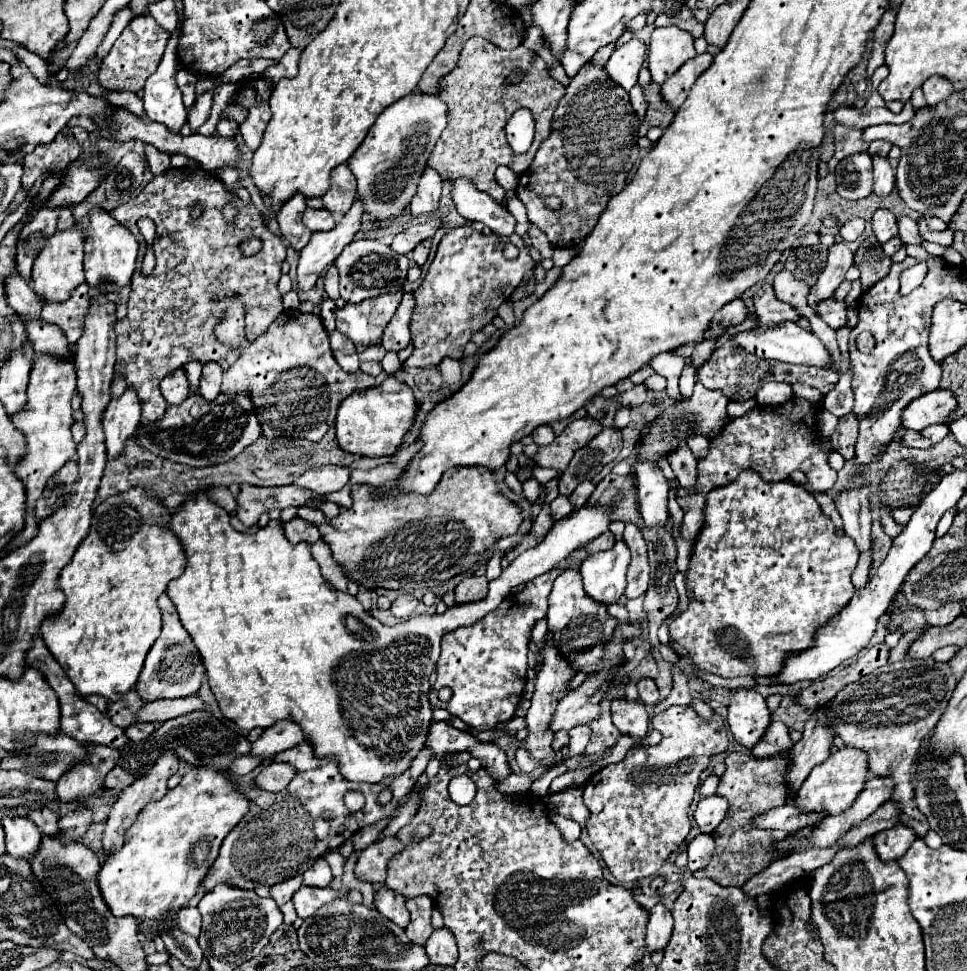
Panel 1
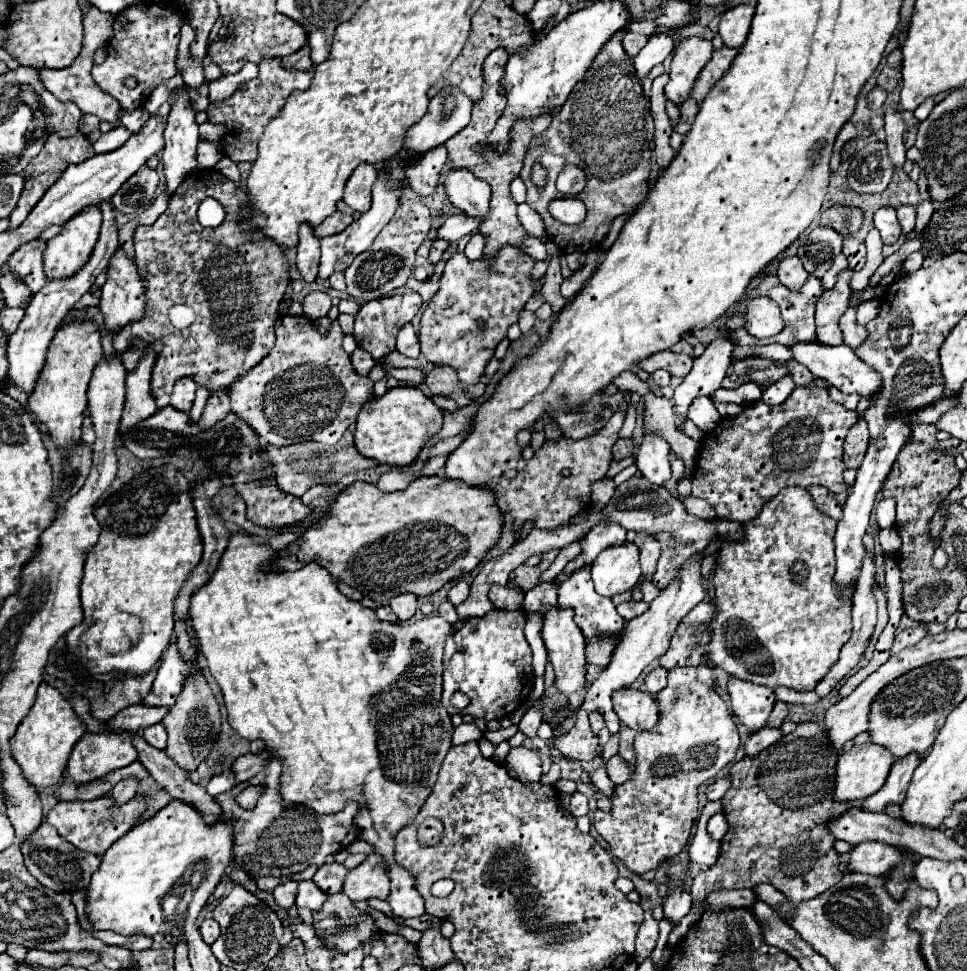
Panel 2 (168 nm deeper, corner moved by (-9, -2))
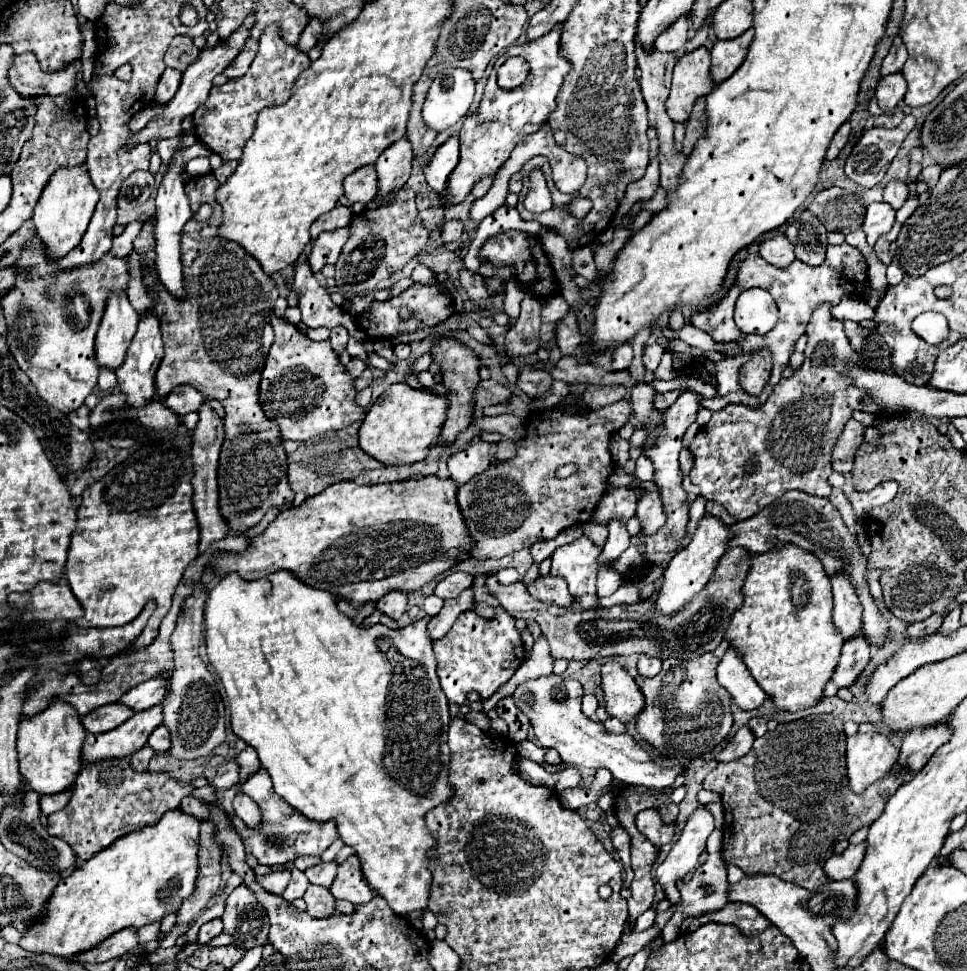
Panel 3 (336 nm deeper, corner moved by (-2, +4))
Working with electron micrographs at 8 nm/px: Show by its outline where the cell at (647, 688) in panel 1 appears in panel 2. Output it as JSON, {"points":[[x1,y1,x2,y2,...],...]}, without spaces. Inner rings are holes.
{"points":[[656,667,654,671,648,673,644,685,646,685,646,691,652,693,652,695,658,695,664,687,666,687,666,669,664,667]]}

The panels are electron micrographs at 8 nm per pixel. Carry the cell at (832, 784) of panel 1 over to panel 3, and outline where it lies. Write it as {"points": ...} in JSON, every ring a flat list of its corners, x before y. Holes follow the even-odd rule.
{"points":[[857,733,847,737,847,771,853,793,863,793,887,775,897,759,899,749,883,733]]}

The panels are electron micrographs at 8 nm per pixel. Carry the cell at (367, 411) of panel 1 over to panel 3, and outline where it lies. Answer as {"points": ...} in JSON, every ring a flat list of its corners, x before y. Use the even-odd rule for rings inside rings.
{"points":[[395,383,373,403,371,411,365,415,365,421,359,429,359,445,367,455,383,465,417,463,427,457,431,445,437,445,447,409,447,397,413,389,407,383]]}

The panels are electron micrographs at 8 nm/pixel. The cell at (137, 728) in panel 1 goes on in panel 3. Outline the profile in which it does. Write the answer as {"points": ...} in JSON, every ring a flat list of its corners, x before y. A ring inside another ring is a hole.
{"points":[[159,725,159,727,151,733,147,745,149,745,151,749,155,749,157,753,169,751,169,747,171,747,171,733,169,733,169,729,167,729,165,725]]}

